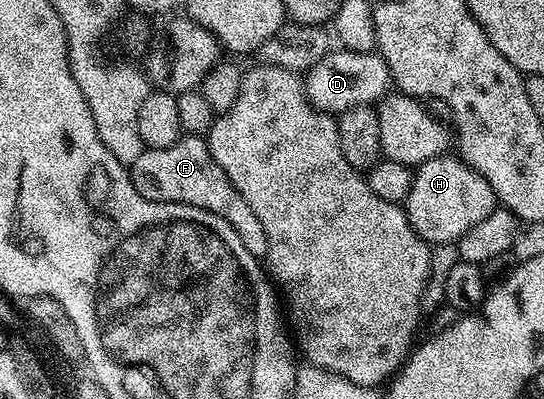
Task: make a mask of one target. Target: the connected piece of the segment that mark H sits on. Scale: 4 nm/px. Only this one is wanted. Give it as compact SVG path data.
M447 153L432 161L424 161L419 167L413 168L413 173L412 189L408 189L404 210L412 229L416 229L418 236L431 245L457 244L462 235L468 233L468 229L480 225L480 221L484 221L484 217L488 217L488 213L499 206L492 185L488 185L480 173L453 154Z

